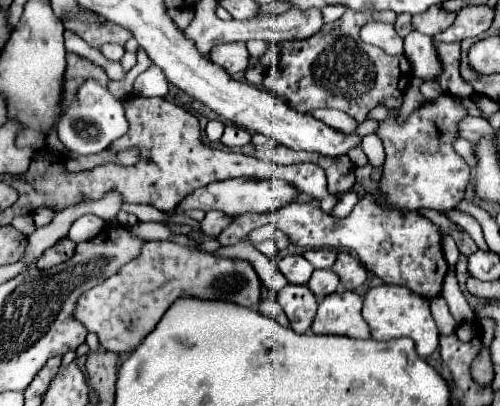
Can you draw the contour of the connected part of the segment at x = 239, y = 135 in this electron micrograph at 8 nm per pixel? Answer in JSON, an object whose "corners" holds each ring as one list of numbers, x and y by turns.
{"corners":[[225,124,225,134,221,138,221,142,225,146,245,146,251,142,251,134,249,130,241,128,241,126,235,126,235,124]]}

